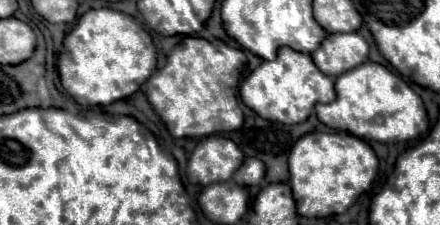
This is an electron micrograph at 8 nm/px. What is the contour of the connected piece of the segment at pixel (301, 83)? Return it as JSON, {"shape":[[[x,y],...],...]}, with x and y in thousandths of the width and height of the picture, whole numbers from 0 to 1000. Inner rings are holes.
{"shape":[[[636,213],[627,267],[595,276],[550,364],[545,436],[564,480],[573,480],[586,516],[605,533],[636,551],[682,551],[709,507],[723,453],[755,453],[764,436],[764,409],[755,347],[718,302],[705,240],[673,231],[664,213]]]}

